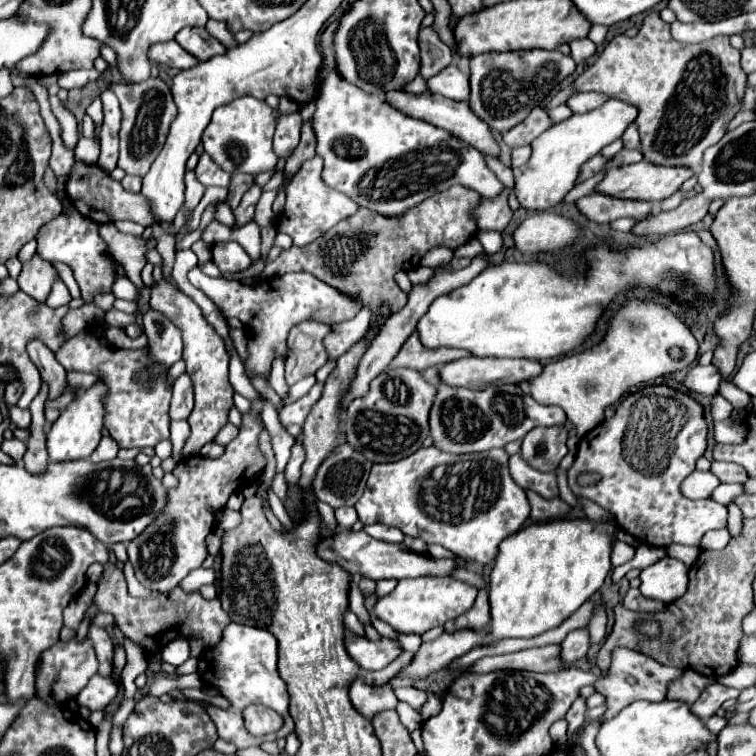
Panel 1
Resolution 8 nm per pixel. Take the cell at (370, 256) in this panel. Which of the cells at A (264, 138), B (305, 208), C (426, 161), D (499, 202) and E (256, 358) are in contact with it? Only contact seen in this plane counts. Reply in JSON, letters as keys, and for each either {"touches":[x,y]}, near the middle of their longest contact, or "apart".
{"A":"apart","B":{"touches":[326,231]},"C":{"touches":[422,201]},"D":{"touches":[474,215]},"E":{"touches":[316,278]}}

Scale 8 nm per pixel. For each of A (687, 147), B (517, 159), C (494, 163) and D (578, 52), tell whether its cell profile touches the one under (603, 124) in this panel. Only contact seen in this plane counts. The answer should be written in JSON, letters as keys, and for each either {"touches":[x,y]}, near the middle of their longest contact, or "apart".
{"A":{"touches":[629,103]},"B":{"touches":[528,159]},"C":{"touches":[514,179]},"D":"apart"}

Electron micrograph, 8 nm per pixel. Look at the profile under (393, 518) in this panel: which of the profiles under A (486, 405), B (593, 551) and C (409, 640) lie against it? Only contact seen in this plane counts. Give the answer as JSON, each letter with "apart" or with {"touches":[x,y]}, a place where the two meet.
{"A":{"touches":[466,453]},"B":{"touches":[504,539]},"C":"apart"}

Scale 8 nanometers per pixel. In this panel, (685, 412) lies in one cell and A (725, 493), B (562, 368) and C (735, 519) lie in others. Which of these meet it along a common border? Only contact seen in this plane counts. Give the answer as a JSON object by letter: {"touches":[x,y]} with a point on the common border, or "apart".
{"A":{"touches":[718,501]},"B":{"touches":[592,428]},"C":{"touches":[727,516]}}

